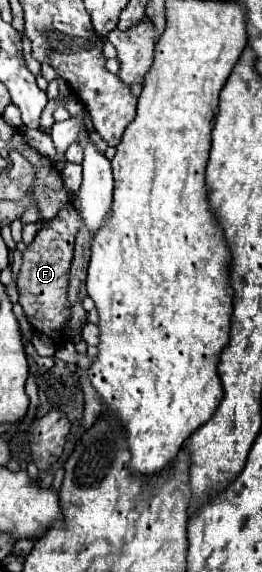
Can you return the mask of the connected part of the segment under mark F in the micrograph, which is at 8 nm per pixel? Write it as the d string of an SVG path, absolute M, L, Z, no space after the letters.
M66 205L50 223L42 225L32 245L28 245L22 253L22 267L18 273L18 303L22 305L30 325L38 331L48 335L54 343L62 341L62 329L68 321L70 309L66 301L66 289L68 289L68 273L70 273L70 261L74 253L74 237L82 225L82 219L78 219L78 213L72 205Z

